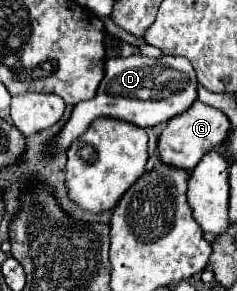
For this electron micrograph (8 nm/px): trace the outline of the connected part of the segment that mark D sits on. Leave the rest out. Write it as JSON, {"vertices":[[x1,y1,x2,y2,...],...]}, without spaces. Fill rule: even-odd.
{"vertices":[[162,55,158,59,154,57,116,57,106,61,106,75,98,87,98,93,94,99,82,101,74,105,70,121,64,125,64,129,54,139,54,147,58,151,66,151,70,143,90,127,90,123,98,117,114,117,128,123,134,123,138,127,154,127,158,123,170,121,172,117,180,115,198,97,198,81,196,73,186,57,172,57]]}

